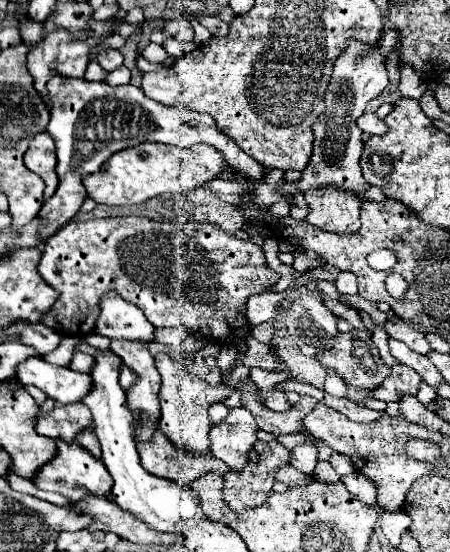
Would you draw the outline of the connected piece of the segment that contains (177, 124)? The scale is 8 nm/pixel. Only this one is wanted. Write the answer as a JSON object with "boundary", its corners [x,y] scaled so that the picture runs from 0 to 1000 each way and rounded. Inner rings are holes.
{"boundary":[[[122,136],[104,150],[104,161],[113,176],[113,219],[104,226],[104,241],[118,248],[122,266],[127,266],[122,310],[131,321],[131,335],[118,357],[96,368],[91,386],[87,386],[96,389],[91,415],[82,418],[82,429],[91,440],[118,429],[180,379],[193,353],[180,332],[189,317],[216,313],[224,299],[251,277],[322,259],[322,255],[393,263],[393,266],[424,266],[433,259],[460,259],[491,274],[504,299],[527,321],[571,328],[571,324],[584,324],[589,317],[589,303],[580,303],[580,295],[562,292],[562,284],[540,277],[509,248],[500,248],[500,241],[482,237],[478,219],[456,205],[367,194],[322,176],[322,168],[296,154],[264,154],[247,161],[247,154],[229,147],[149,143],[149,139]],[[193,190],[198,190],[198,208],[193,208]],[[256,234],[260,234],[260,252],[251,248]]]}

